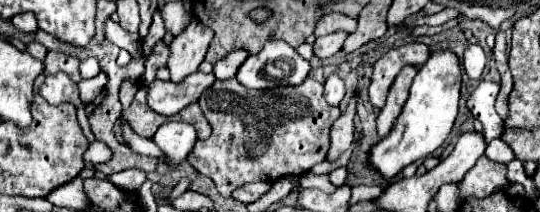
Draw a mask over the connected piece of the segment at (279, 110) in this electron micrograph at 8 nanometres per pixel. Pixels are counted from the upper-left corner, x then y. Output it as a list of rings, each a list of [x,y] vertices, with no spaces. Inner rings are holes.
[[[306,78],[302,86],[276,86],[272,90],[248,90],[232,80],[216,80],[206,92],[202,92],[198,104],[212,126],[212,134],[206,140],[196,140],[190,156],[186,158],[200,174],[214,180],[222,196],[232,196],[236,188],[248,182],[274,182],[284,176],[302,176],[314,164],[322,162],[330,148],[330,126],[338,118],[340,108],[330,106],[322,96],[324,84]]]

